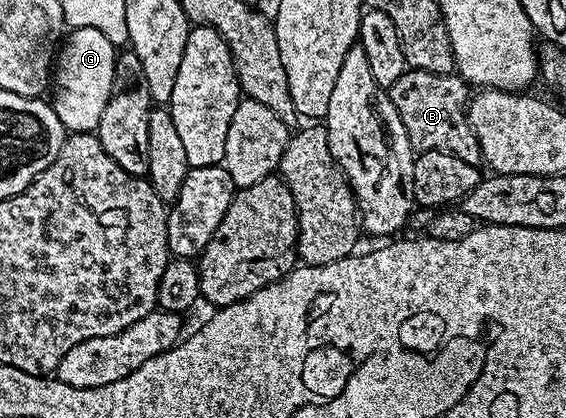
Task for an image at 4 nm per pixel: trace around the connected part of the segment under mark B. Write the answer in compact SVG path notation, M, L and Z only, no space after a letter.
M407 68L401 79L391 85L389 96L393 107L397 107L397 115L401 115L401 123L405 123L405 135L409 135L416 154L445 151L470 165L483 165L481 147L467 118L469 86L462 77L455 73L433 75L433 71Z

